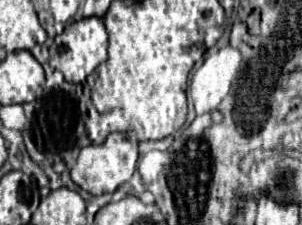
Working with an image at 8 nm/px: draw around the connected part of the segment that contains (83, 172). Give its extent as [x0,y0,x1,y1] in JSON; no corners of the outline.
[70,132,139,194]

